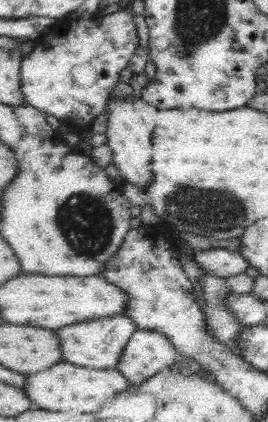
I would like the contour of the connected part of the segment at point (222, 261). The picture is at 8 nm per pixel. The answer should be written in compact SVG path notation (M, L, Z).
M223 248L200 250L196 252L194 259L202 271L225 277L245 273L251 267L251 262L241 252Z

